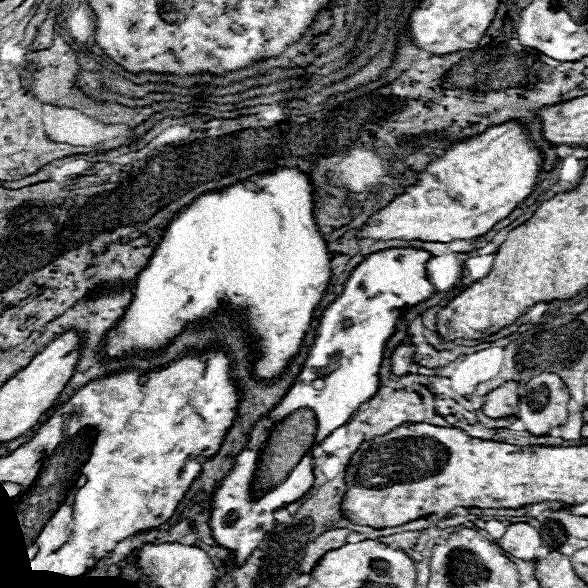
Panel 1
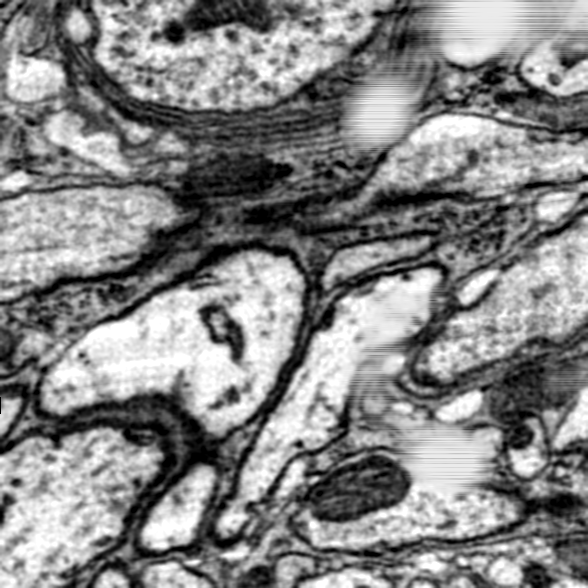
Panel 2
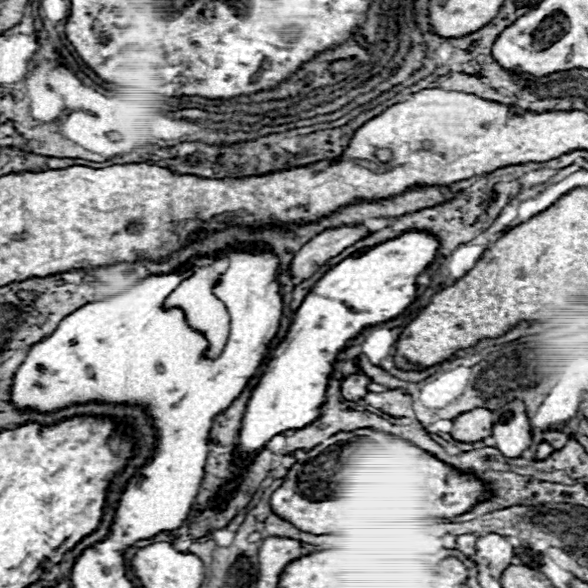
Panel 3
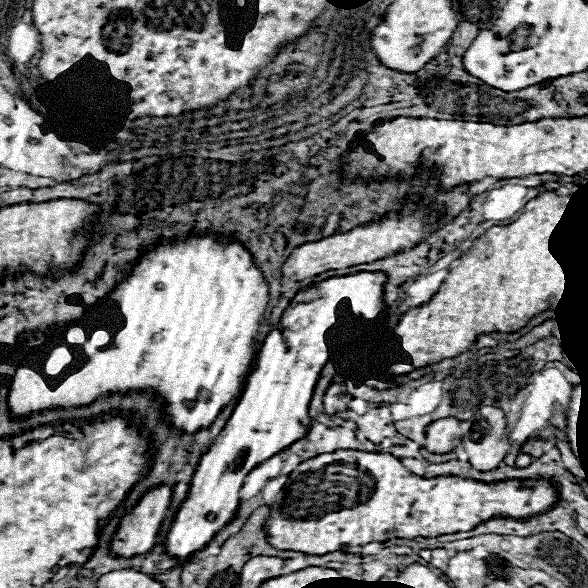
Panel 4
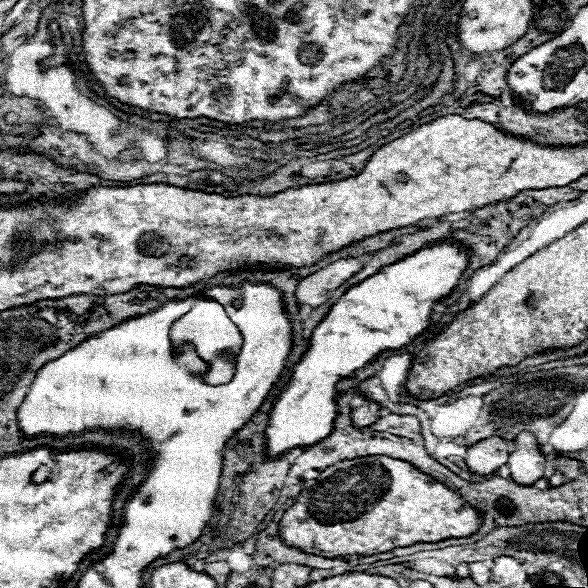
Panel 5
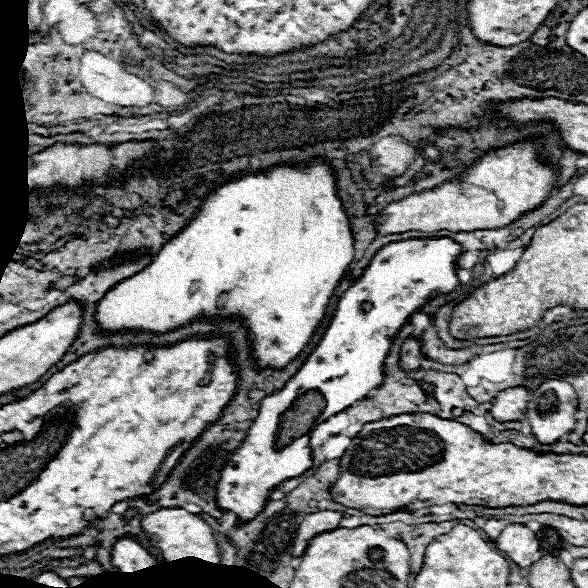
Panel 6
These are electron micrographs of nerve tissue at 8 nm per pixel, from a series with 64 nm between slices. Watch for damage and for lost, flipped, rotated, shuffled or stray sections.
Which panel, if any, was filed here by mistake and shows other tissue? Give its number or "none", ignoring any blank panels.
none

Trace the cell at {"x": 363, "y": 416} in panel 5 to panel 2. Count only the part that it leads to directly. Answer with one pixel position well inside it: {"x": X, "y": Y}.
{"x": 375, "y": 403}

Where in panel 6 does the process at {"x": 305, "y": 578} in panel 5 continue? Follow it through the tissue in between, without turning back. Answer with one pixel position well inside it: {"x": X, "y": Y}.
{"x": 321, "y": 521}

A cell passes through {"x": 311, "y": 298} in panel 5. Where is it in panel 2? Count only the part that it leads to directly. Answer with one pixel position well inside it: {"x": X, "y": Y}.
{"x": 350, "y": 263}

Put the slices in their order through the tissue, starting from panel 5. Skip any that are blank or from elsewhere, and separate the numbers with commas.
5, 3, 2, 4, 6, 1

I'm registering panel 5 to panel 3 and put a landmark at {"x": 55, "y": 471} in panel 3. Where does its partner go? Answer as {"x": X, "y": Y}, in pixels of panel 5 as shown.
{"x": 69, "y": 488}

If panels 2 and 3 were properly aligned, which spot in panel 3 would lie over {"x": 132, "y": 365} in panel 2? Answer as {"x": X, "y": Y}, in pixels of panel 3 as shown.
{"x": 116, "y": 347}

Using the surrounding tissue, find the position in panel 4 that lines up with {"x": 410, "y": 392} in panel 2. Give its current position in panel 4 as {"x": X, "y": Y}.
{"x": 366, "y": 392}

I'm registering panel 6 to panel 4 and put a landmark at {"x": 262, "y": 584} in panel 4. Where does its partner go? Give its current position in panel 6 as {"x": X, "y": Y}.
{"x": 314, "y": 538}

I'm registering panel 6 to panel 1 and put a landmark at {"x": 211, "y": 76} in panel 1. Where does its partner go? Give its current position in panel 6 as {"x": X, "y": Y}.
{"x": 255, "y": 47}

